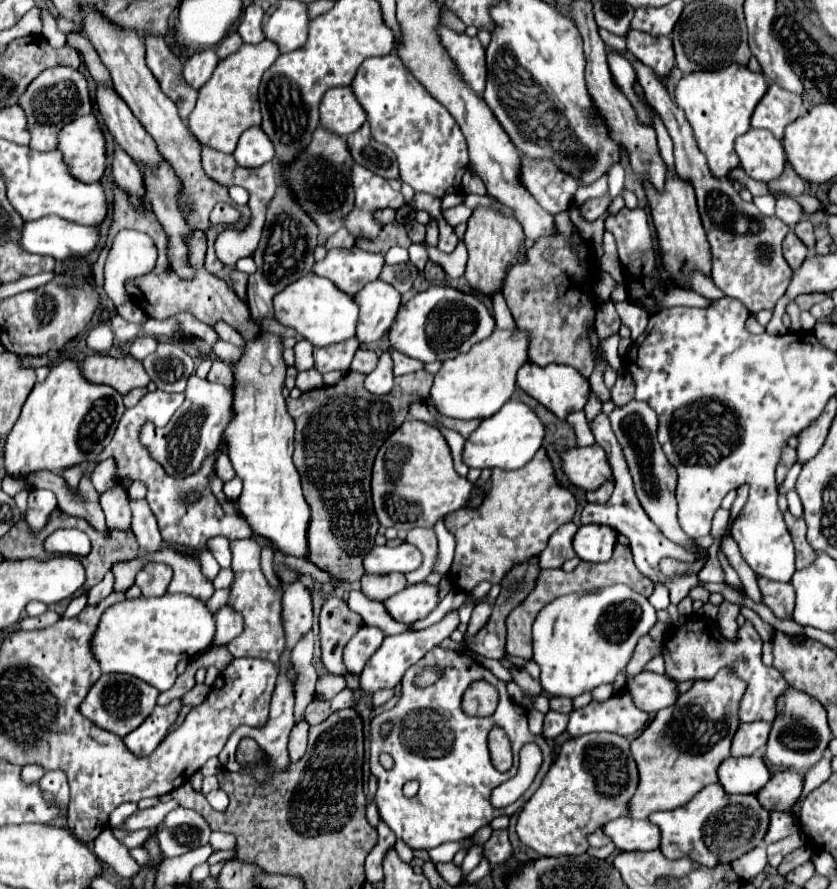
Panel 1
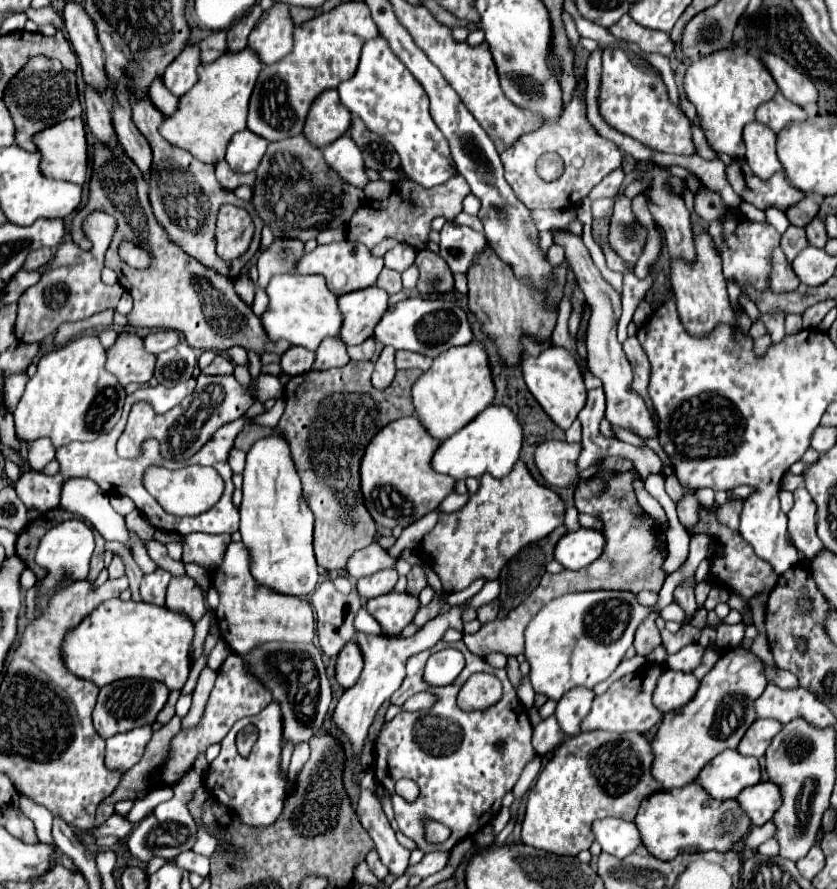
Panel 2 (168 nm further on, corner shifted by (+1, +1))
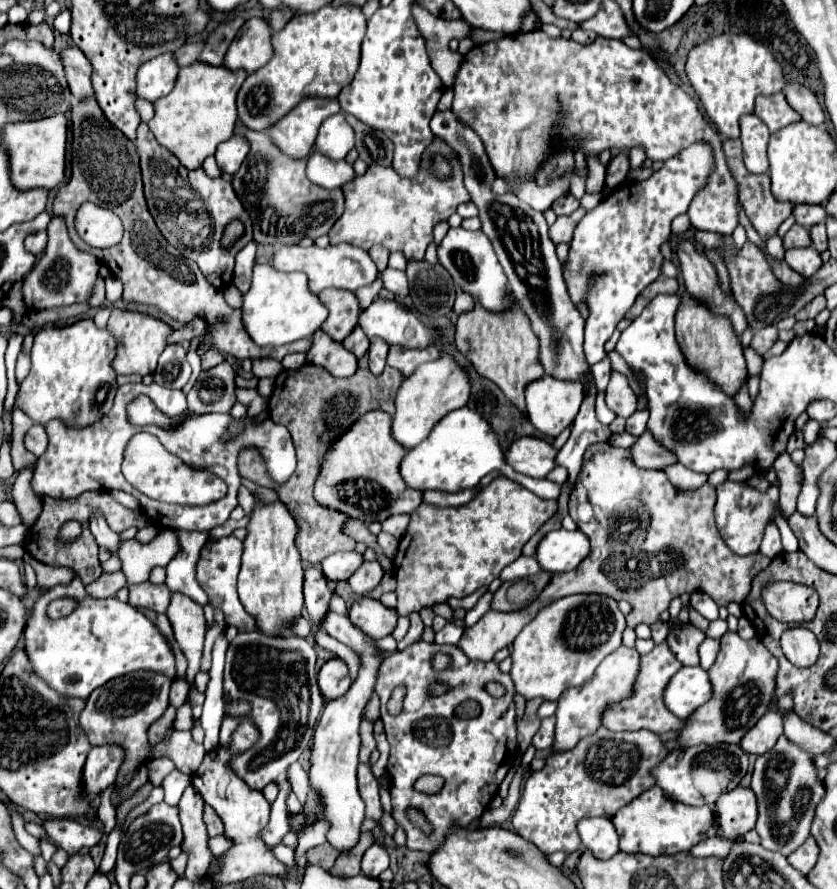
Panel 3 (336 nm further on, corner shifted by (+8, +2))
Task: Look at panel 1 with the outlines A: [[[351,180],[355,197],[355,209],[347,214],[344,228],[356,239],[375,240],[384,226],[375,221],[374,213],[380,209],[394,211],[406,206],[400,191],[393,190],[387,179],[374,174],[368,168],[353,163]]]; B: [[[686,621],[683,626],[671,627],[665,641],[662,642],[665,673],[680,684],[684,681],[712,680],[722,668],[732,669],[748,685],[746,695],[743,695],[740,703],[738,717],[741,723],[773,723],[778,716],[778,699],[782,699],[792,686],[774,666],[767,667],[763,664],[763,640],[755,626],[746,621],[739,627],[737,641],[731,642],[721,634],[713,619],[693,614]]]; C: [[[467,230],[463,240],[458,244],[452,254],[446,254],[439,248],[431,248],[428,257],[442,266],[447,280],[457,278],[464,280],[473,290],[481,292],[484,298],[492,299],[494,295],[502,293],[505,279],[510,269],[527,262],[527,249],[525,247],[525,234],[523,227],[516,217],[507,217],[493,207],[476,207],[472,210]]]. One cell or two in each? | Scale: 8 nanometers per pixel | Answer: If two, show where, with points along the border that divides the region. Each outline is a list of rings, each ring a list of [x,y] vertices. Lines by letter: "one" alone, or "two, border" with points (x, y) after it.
A: one
B: one
C: two, border (462, 240), (467, 255), (462, 279)

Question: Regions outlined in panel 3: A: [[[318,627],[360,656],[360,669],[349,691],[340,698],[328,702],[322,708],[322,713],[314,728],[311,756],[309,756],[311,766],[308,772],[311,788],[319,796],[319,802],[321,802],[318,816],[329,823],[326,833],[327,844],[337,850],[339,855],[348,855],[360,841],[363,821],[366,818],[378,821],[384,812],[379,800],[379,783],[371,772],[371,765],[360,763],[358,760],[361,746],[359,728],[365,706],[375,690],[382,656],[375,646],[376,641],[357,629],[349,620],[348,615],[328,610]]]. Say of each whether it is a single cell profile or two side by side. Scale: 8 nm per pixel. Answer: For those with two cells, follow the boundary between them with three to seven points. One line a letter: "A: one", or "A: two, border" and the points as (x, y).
A: two, border (360, 763), (357, 766), (356, 774), (357, 789), (365, 807), (364, 815), (366, 817)

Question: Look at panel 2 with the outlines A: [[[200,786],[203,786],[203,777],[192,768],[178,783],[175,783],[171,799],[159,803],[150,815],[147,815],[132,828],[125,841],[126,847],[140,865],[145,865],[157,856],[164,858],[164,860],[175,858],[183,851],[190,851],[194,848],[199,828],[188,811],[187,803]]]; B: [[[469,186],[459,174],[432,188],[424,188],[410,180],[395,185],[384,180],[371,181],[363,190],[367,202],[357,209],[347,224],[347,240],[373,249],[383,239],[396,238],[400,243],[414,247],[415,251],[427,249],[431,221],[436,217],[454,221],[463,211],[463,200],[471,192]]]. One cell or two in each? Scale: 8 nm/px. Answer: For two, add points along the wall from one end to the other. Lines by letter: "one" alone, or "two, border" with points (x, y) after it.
A: one
B: two, border (394, 185), (386, 198), (367, 201)

